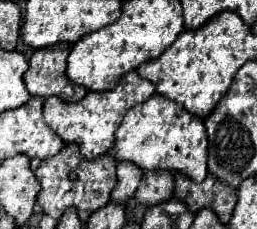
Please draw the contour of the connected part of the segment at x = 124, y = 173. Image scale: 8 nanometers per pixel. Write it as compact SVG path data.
M121 161L117 163L117 185L111 193L111 201L121 201L127 203L129 197L135 193L139 181L141 181L141 167L135 167L135 163Z

